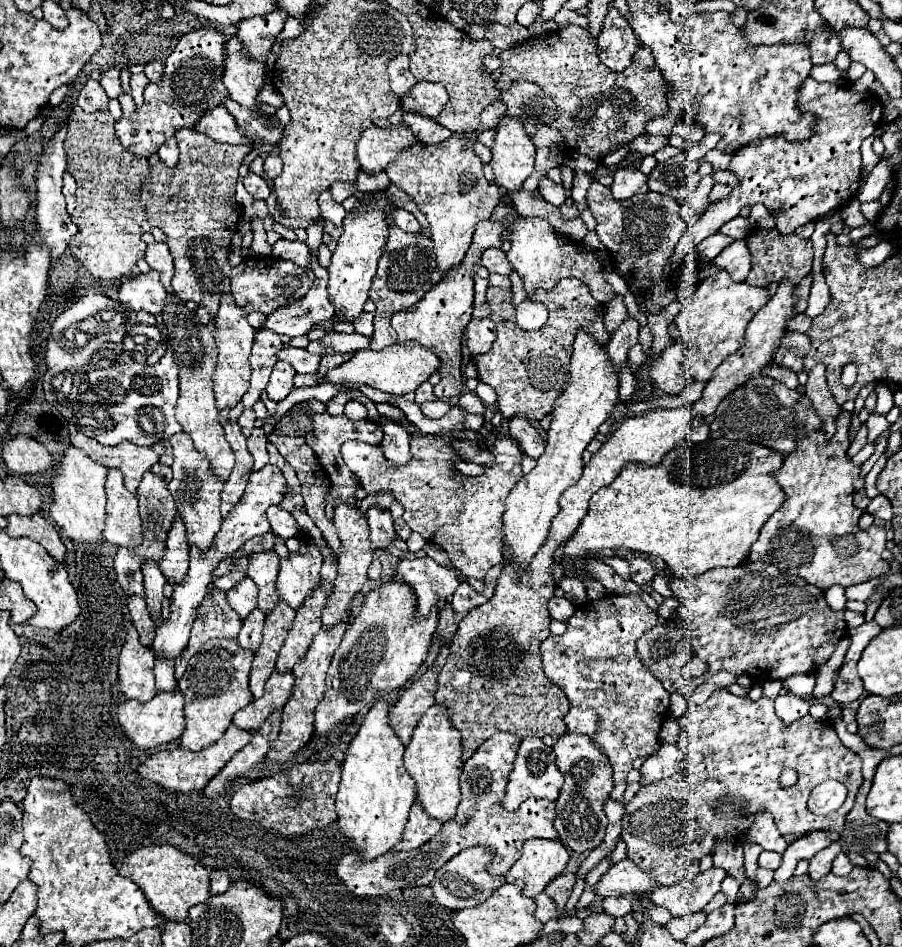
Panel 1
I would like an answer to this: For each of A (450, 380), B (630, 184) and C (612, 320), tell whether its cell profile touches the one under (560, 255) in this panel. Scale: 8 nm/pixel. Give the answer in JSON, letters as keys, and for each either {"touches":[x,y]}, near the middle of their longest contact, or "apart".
{"A":{"touches":[509,230]},"B":"apart","C":{"touches":[610,300]}}

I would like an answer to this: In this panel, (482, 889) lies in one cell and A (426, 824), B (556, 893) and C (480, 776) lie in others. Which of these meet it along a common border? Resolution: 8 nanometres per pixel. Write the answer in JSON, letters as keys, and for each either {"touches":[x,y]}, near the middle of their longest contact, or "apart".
{"A":"apart","B":"apart","C":{"touches":[465,849]}}

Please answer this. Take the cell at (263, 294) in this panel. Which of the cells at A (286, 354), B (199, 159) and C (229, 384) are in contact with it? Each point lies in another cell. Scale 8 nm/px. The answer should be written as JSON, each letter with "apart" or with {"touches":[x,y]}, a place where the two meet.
{"A":"apart","B":{"touches":[229,279]},"C":{"touches":[236,304]}}

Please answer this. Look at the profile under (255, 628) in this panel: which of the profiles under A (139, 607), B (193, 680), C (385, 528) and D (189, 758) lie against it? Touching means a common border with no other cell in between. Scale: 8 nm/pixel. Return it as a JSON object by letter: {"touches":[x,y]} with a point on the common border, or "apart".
{"A":"apart","B":{"touches":[243,647]},"C":"apart","D":"apart"}

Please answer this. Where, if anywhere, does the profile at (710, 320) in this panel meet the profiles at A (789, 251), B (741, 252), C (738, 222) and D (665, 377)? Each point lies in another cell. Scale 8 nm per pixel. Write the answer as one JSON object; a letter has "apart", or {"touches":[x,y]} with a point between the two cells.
{"A":{"touches":[755,285]},"B":{"touches":[730,276]},"C":"apart","D":{"touches":[682,350]}}

